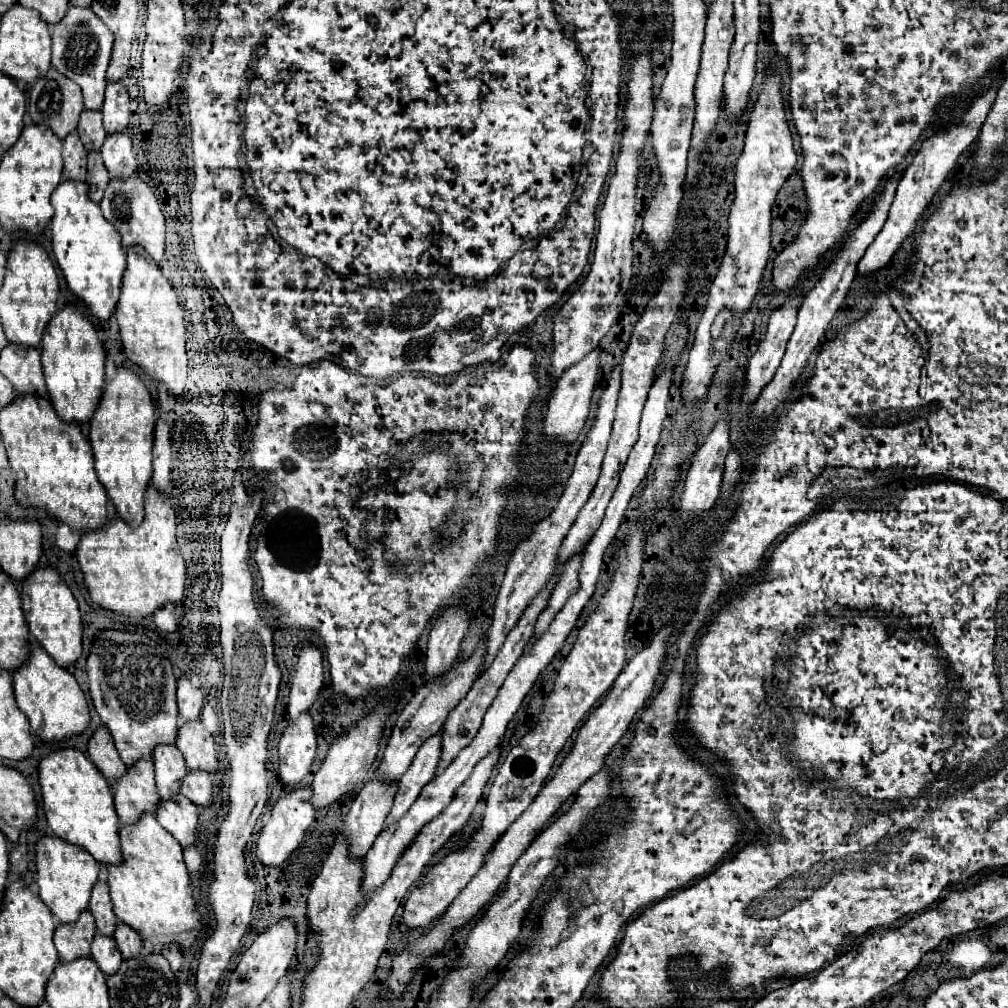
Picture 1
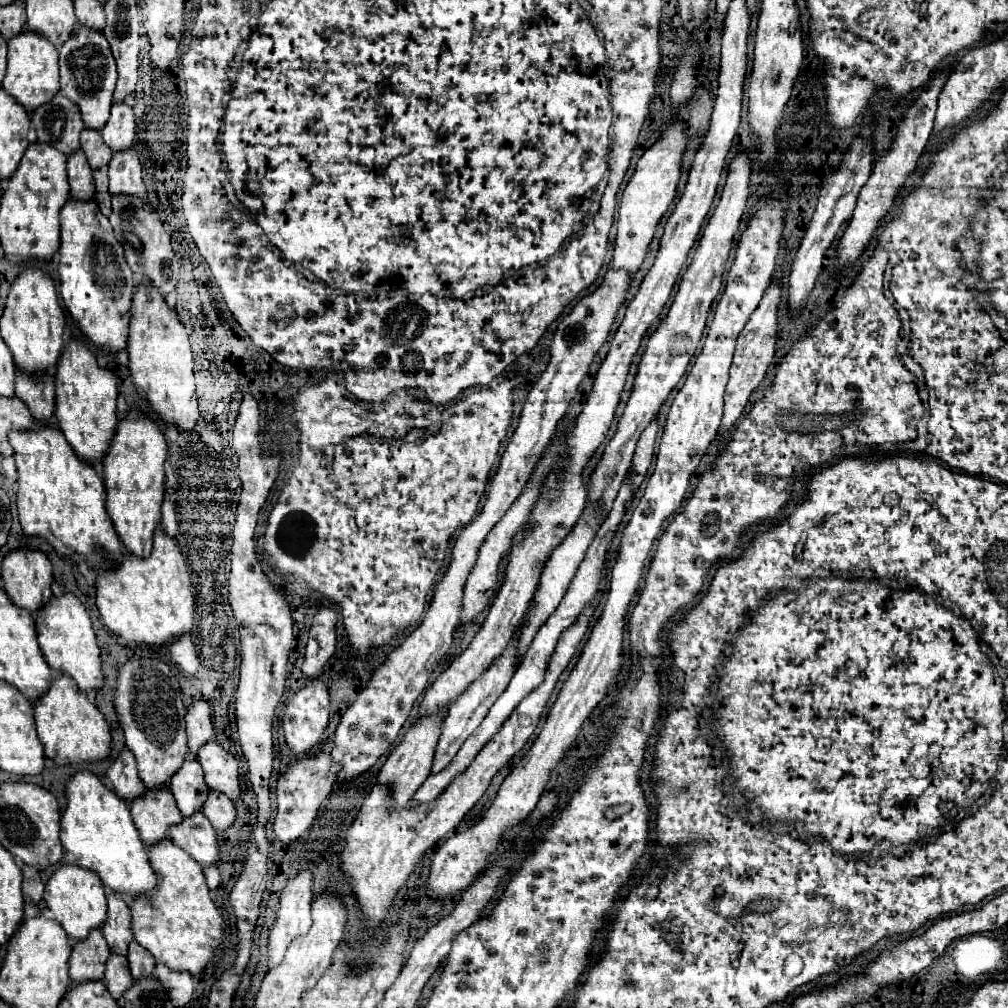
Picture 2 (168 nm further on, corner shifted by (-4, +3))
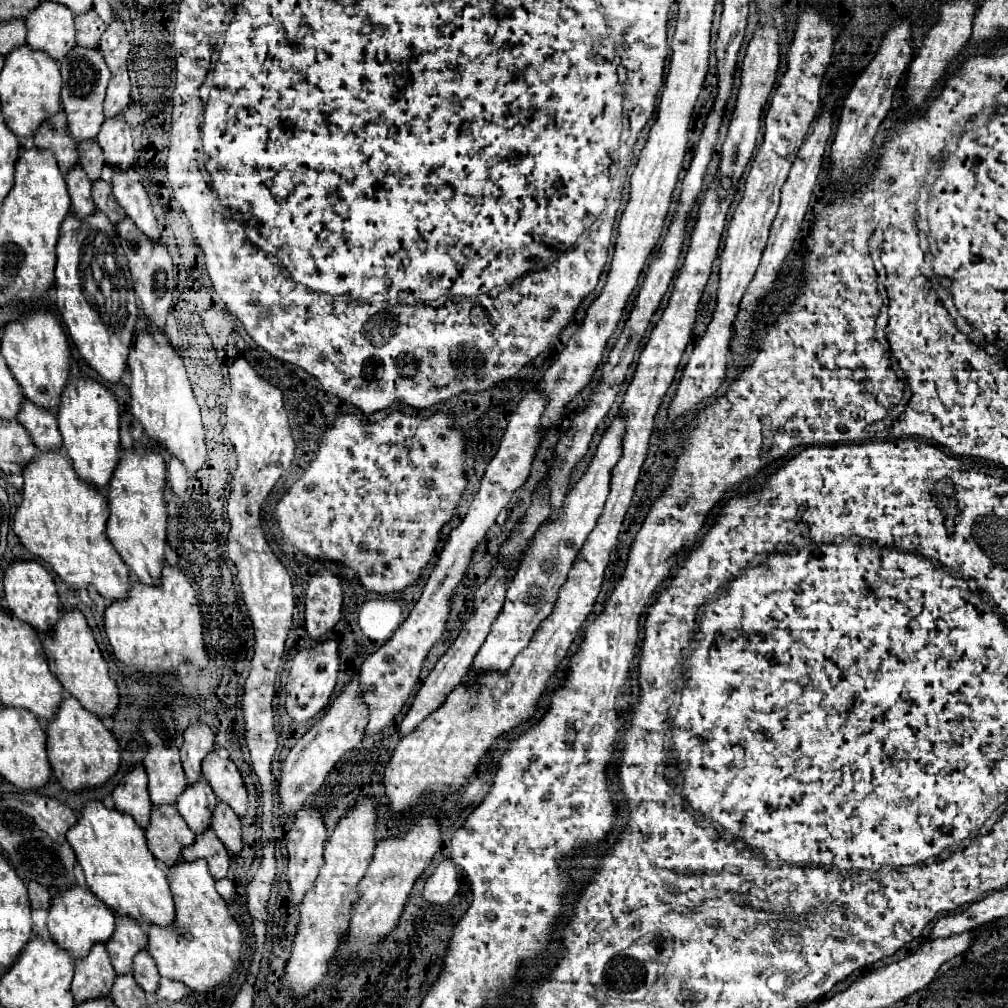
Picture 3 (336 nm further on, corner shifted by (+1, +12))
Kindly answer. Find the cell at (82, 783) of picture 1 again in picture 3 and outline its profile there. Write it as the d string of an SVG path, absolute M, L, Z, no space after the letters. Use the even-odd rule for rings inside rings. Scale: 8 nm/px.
M90 799L80 811L80 819L66 833L78 863L86 873L90 891L114 913L128 915L140 925L172 925L174 901L166 879L166 869L146 847L144 829L124 811L108 809L102 801Z

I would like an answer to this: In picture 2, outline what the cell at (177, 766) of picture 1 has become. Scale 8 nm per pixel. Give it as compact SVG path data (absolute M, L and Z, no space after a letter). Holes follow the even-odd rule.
M185 760L181 770L173 776L171 792L183 816L193 816L195 812L201 812L201 806L209 796L209 786L203 778L201 764L195 760Z

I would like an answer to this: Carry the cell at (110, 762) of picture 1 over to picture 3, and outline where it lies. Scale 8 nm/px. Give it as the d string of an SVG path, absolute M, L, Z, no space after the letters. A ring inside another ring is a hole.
M132 765L132 769L124 775L124 779L116 785L114 803L120 811L132 815L140 827L148 825L150 819L150 797L148 797L148 781L142 765Z

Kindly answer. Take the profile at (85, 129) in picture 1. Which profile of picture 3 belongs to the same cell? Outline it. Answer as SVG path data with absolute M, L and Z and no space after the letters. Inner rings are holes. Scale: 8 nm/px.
M96 139L80 141L78 143L78 153L80 153L78 161L84 167L84 171L88 173L88 179L96 181L100 177L100 173L102 173L102 167L106 165L100 145L96 145Z

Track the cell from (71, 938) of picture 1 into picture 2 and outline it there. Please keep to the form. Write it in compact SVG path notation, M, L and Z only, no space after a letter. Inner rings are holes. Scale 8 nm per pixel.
M93 930L87 940L77 942L73 946L69 958L69 974L71 982L87 982L87 980L103 980L105 976L105 962L111 950L101 934L101 930Z

